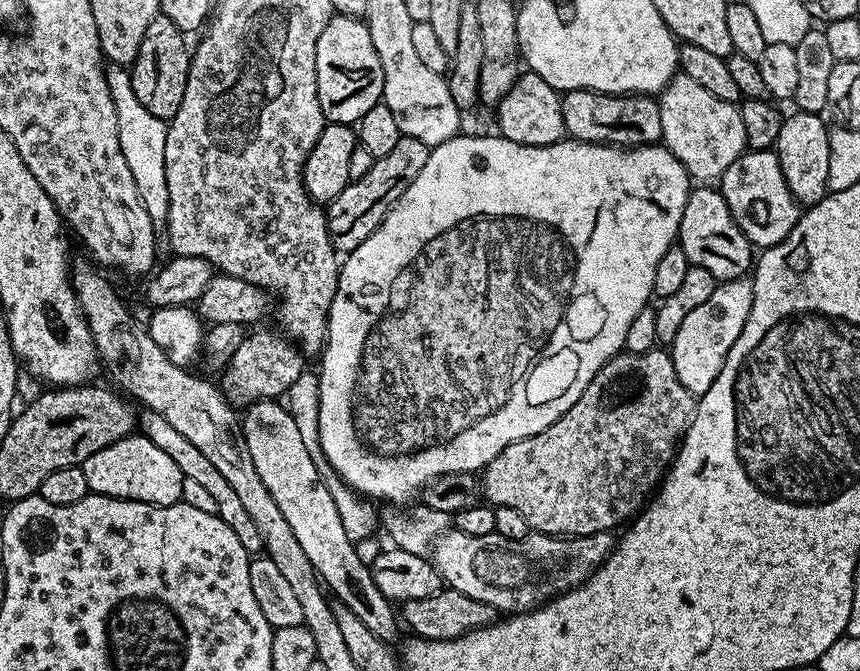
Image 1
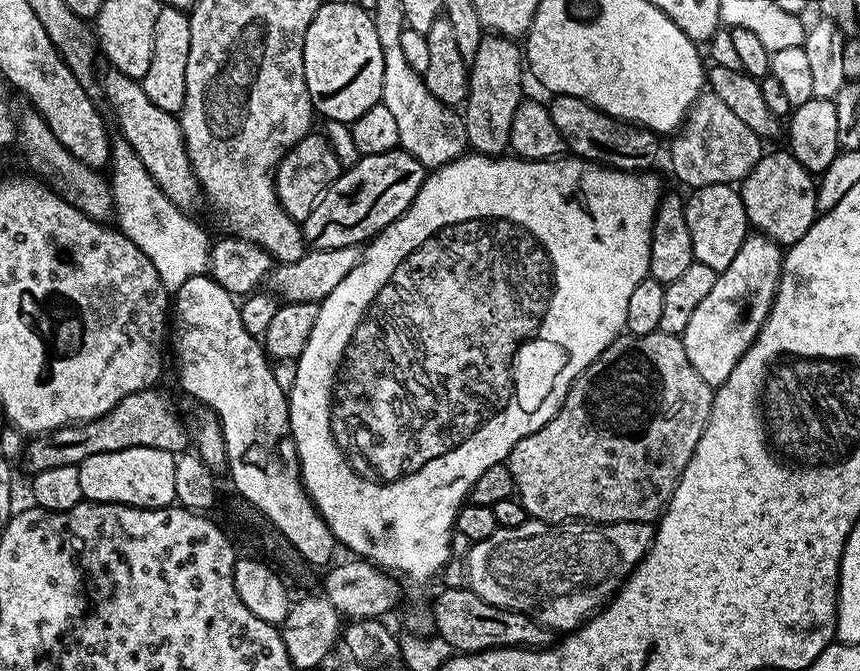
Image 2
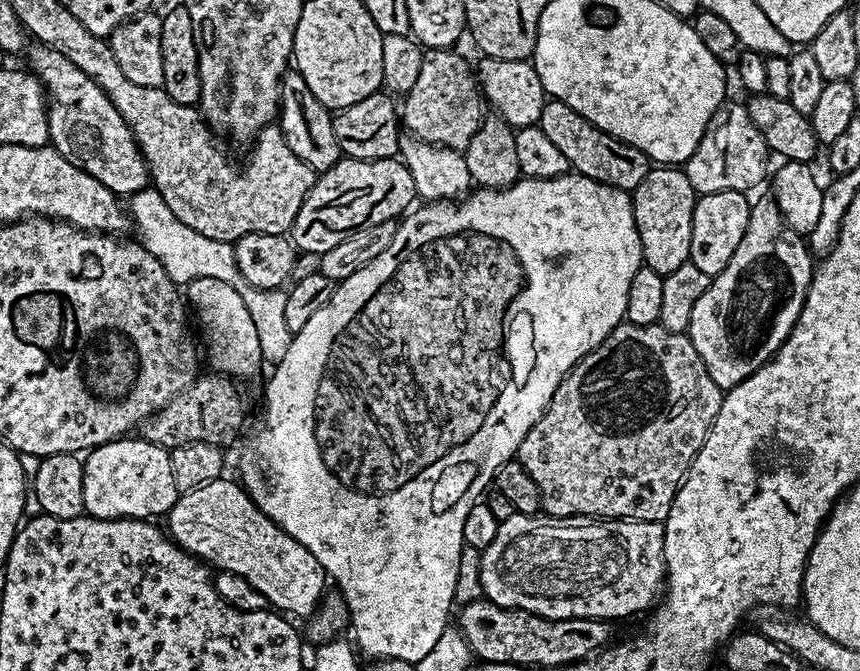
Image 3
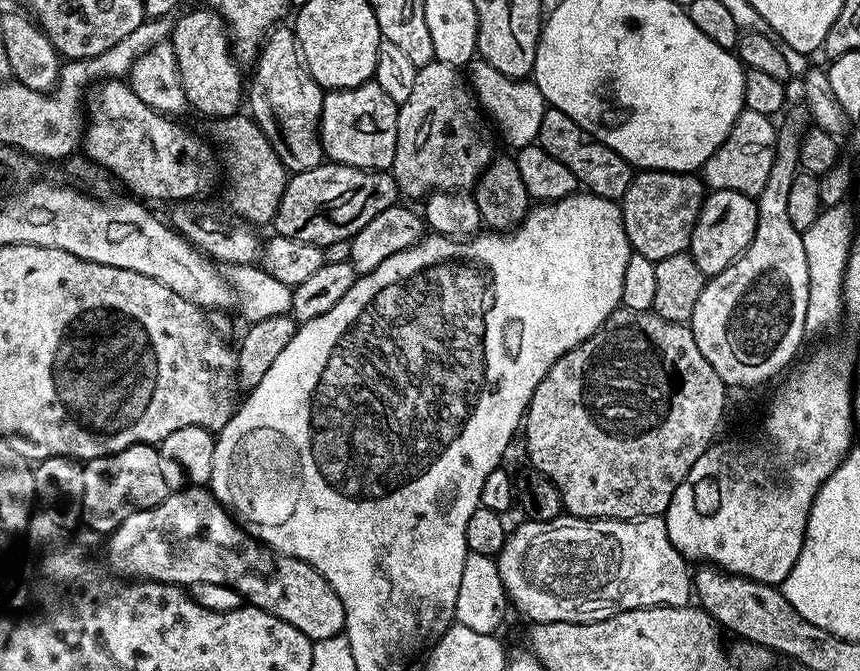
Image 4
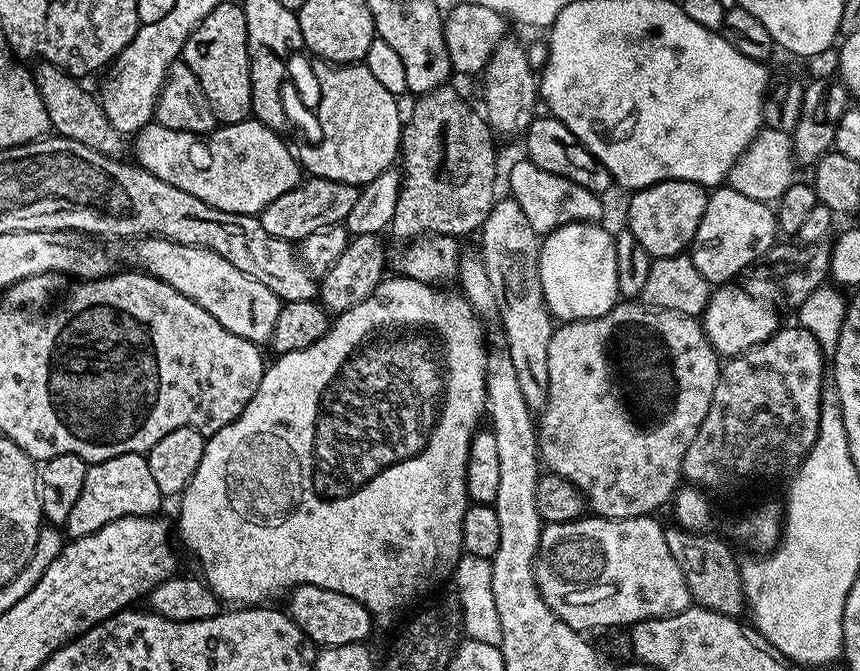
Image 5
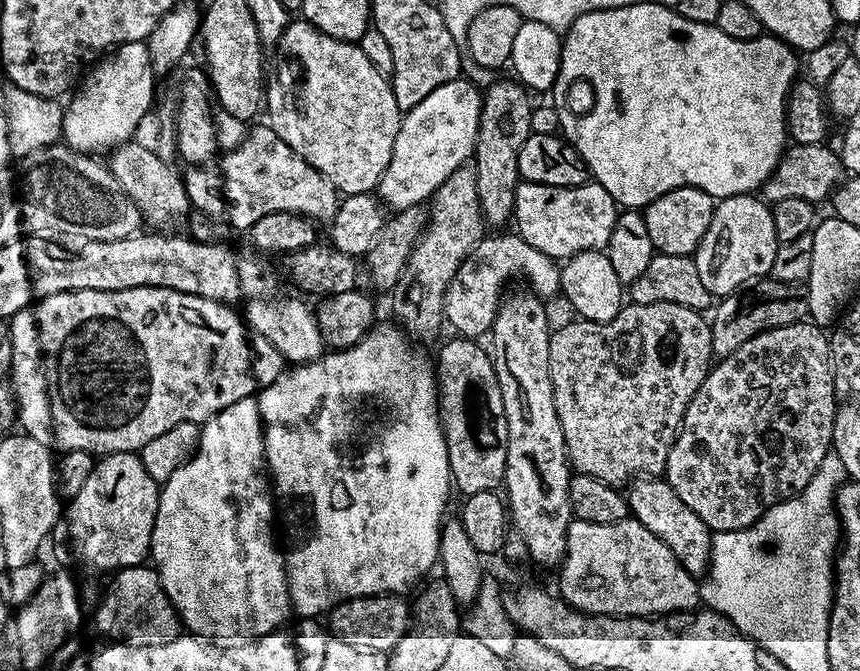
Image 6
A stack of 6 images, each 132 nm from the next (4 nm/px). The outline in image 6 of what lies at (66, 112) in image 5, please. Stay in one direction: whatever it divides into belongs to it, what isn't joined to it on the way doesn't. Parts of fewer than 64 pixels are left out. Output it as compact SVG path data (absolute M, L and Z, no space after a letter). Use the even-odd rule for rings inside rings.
M133 138L125 144L113 148L107 157L108 169L118 178L118 186L132 199L134 206L138 206L141 217L148 220L153 229L172 230L176 223L183 221L190 212L188 191L184 185L183 175L175 172L169 161L163 160L156 153L155 147L139 144L139 139Z

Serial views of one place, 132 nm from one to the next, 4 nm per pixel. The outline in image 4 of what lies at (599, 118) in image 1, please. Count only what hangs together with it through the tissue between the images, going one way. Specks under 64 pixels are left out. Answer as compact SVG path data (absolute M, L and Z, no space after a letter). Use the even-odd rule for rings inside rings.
M548 106L543 115L538 143L546 150L546 154L550 154L550 158L558 158L558 162L562 162L562 166L574 174L577 185L607 200L623 200L634 175L632 165L626 162L626 158L622 158L622 154L614 154L610 146L589 138L576 125L574 118L562 114L562 110Z

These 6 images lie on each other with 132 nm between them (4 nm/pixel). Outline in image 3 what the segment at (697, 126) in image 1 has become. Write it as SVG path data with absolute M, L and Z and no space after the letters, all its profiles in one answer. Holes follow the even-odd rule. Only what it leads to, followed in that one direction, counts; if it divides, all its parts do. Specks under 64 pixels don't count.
M725 102L714 114L714 118L710 118L710 122L706 126L706 134L702 134L702 142L698 142L698 150L694 150L694 154L690 154L690 158L682 167L686 178L690 178L690 186L694 186L694 190L700 196L722 190L734 190L748 194L751 193L751 188L756 188L763 182L764 175L766 175L765 180L769 175L768 159L770 159L768 143L762 138L758 126L754 126L754 122L750 122L747 107L743 103Z

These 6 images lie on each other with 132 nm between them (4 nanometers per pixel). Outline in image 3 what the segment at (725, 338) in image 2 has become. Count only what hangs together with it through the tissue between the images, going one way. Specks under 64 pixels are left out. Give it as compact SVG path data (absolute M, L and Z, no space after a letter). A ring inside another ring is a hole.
M768 194L753 199L746 234L726 270L711 277L706 294L698 298L686 333L722 390L750 378L784 345L800 320L813 271L814 256L805 237L784 221L775 199Z

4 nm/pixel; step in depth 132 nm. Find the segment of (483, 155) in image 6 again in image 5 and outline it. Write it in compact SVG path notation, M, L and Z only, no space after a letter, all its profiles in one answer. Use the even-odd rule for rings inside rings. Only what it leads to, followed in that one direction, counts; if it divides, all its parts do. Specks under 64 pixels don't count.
M505 38L494 50L490 62L484 67L484 108L488 125L497 137L516 136L527 132L538 109L538 72L532 68L523 43Z

